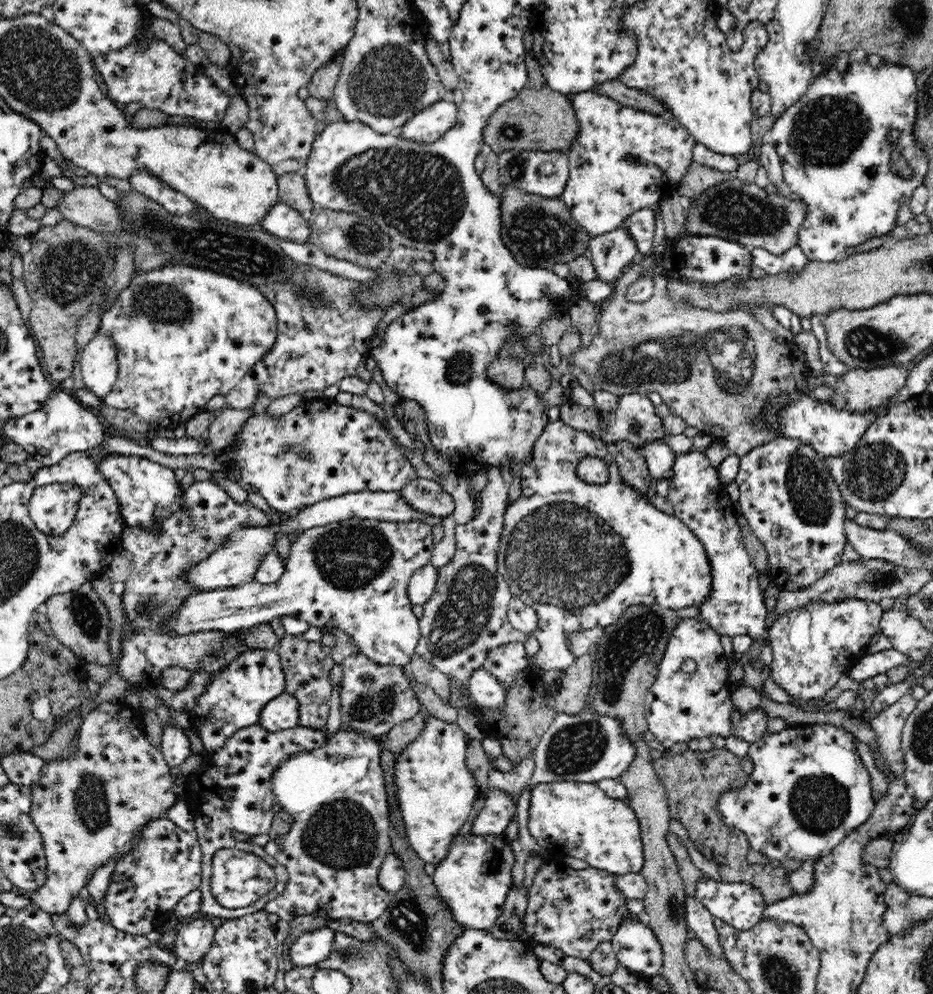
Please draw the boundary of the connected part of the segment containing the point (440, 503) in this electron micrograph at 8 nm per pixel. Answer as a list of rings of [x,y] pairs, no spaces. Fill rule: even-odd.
[[[420,476],[408,482],[400,490],[400,495],[414,510],[430,516],[443,518],[452,515],[456,508],[454,498],[440,483]]]

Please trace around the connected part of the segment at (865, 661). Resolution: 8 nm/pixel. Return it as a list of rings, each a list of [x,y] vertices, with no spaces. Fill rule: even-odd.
[[[892,648],[876,652],[876,654],[863,654],[863,657],[849,670],[848,676],[852,680],[863,681],[884,674],[894,668],[908,664],[909,656]]]

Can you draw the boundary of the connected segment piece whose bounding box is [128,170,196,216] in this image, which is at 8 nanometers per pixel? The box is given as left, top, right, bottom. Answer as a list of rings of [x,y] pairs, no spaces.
[[[146,170],[132,172],[132,176],[128,180],[137,192],[150,197],[150,200],[163,206],[170,214],[188,215],[196,208],[194,201],[190,200],[184,193],[170,188],[157,176],[146,172]]]

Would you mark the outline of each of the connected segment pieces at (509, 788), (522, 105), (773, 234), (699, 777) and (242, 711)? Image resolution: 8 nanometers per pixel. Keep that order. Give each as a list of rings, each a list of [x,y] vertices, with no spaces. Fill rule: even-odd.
[[[532,750],[532,754],[526,760],[516,763],[507,773],[502,774],[494,769],[488,771],[488,782],[491,788],[497,788],[505,792],[517,803],[522,790],[528,786],[528,782],[532,778],[534,767]]]
[[[528,54],[525,63],[528,69],[526,86],[512,100],[504,101],[491,114],[483,128],[484,142],[498,155],[514,149],[568,153],[579,129],[570,96],[548,86],[541,71],[542,65],[534,55]]]
[[[734,177],[704,190],[699,197],[686,203],[687,232],[696,236],[717,236],[736,241],[747,249],[762,248],[780,256],[798,244],[798,228],[806,218],[806,203],[793,195],[766,193],[760,185],[745,183]]]
[[[726,747],[708,752],[692,752],[687,749],[682,754],[669,754],[653,761],[666,795],[671,818],[678,820],[688,831],[695,848],[709,861],[720,866],[720,875],[728,883],[748,883],[760,890],[767,905],[785,900],[794,895],[794,889],[787,882],[789,874],[784,868],[771,868],[770,865],[748,862],[750,844],[743,832],[730,828],[719,817],[716,805],[719,796],[728,789],[741,787],[748,775],[741,767],[741,758],[728,751]]]
[[[250,649],[240,653],[222,670],[216,671],[204,687],[204,692],[196,698],[194,706],[187,711],[191,727],[201,738],[204,748],[209,752],[216,752],[237,730],[258,722],[260,711],[279,694],[285,692],[285,674],[281,665],[279,653],[273,649]]]

